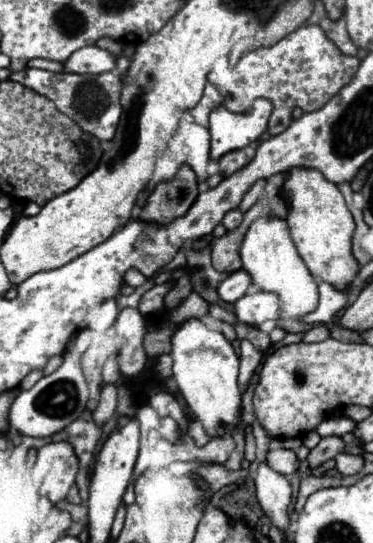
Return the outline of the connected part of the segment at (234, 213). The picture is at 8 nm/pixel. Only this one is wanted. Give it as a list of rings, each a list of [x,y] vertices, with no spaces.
[[[231,210],[231,212],[227,212],[225,218],[223,218],[223,226],[225,226],[227,230],[235,230],[235,228],[241,224],[241,220],[243,220],[241,210]]]

